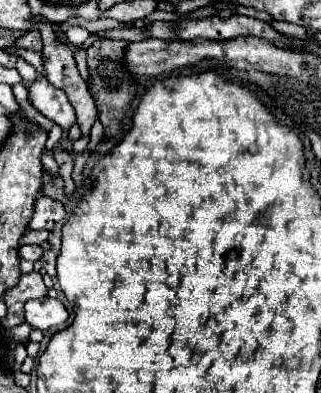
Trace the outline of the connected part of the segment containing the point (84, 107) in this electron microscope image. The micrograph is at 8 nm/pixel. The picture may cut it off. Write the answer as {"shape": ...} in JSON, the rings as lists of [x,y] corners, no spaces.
{"shape":[[[42,18],[40,24],[40,34],[42,34],[42,58],[44,58],[44,68],[46,68],[46,78],[56,86],[66,92],[70,98],[70,104],[76,110],[78,124],[82,128],[82,134],[88,134],[94,120],[96,120],[96,104],[88,92],[86,82],[76,70],[74,54],[66,44],[60,44],[56,40],[56,34],[52,30],[52,24]]]}

